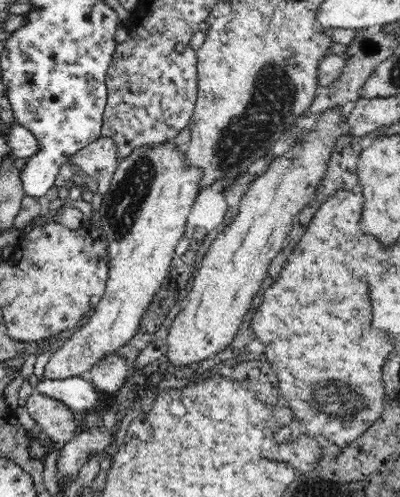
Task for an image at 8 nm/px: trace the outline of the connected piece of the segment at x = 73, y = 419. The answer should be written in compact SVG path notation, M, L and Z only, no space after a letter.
M34 390L26 400L26 410L40 430L49 436L55 452L76 436L77 415L66 404Z

